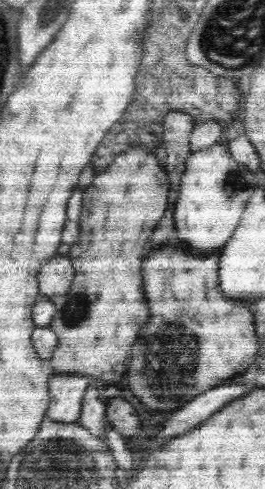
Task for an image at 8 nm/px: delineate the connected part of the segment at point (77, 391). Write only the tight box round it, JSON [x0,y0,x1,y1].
[45,375,92,424]

